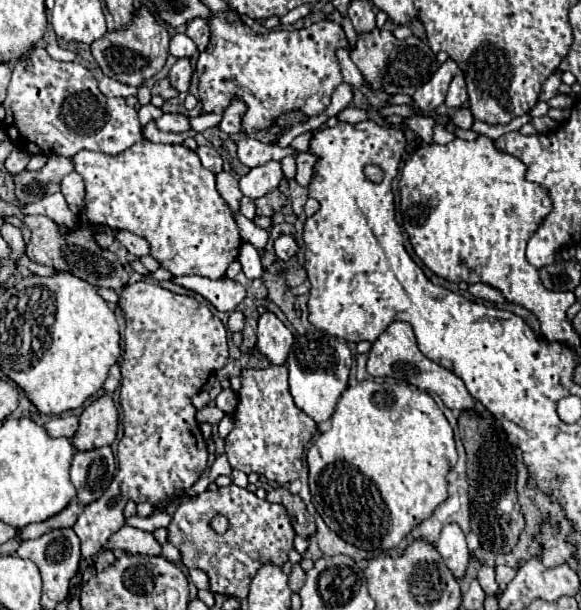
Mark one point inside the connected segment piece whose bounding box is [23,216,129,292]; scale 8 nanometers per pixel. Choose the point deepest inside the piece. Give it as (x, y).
(77, 253)

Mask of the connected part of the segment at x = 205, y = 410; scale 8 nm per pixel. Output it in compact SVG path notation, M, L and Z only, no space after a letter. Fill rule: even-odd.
M203 406L203 408L197 410L195 420L197 420L199 424L203 424L203 422L207 422L207 424L217 424L223 416L225 416L225 414L223 414L217 406Z

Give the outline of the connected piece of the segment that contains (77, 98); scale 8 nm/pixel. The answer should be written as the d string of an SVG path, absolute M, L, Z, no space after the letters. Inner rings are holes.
M43 46L31 48L27 56L19 58L13 64L13 78L9 82L3 108L7 110L3 130L15 142L15 146L21 148L23 142L35 144L37 152L43 154L73 158L79 150L93 150L109 156L119 156L135 142L143 140L143 126L135 108L127 106L123 98L105 98L97 88L97 80L85 66L81 66L79 62L57 62L47 54Z

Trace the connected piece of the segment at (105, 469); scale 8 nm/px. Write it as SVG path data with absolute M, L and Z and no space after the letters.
M111 446L75 452L71 464L71 482L77 488L79 502L91 504L101 498L115 474L115 456Z

